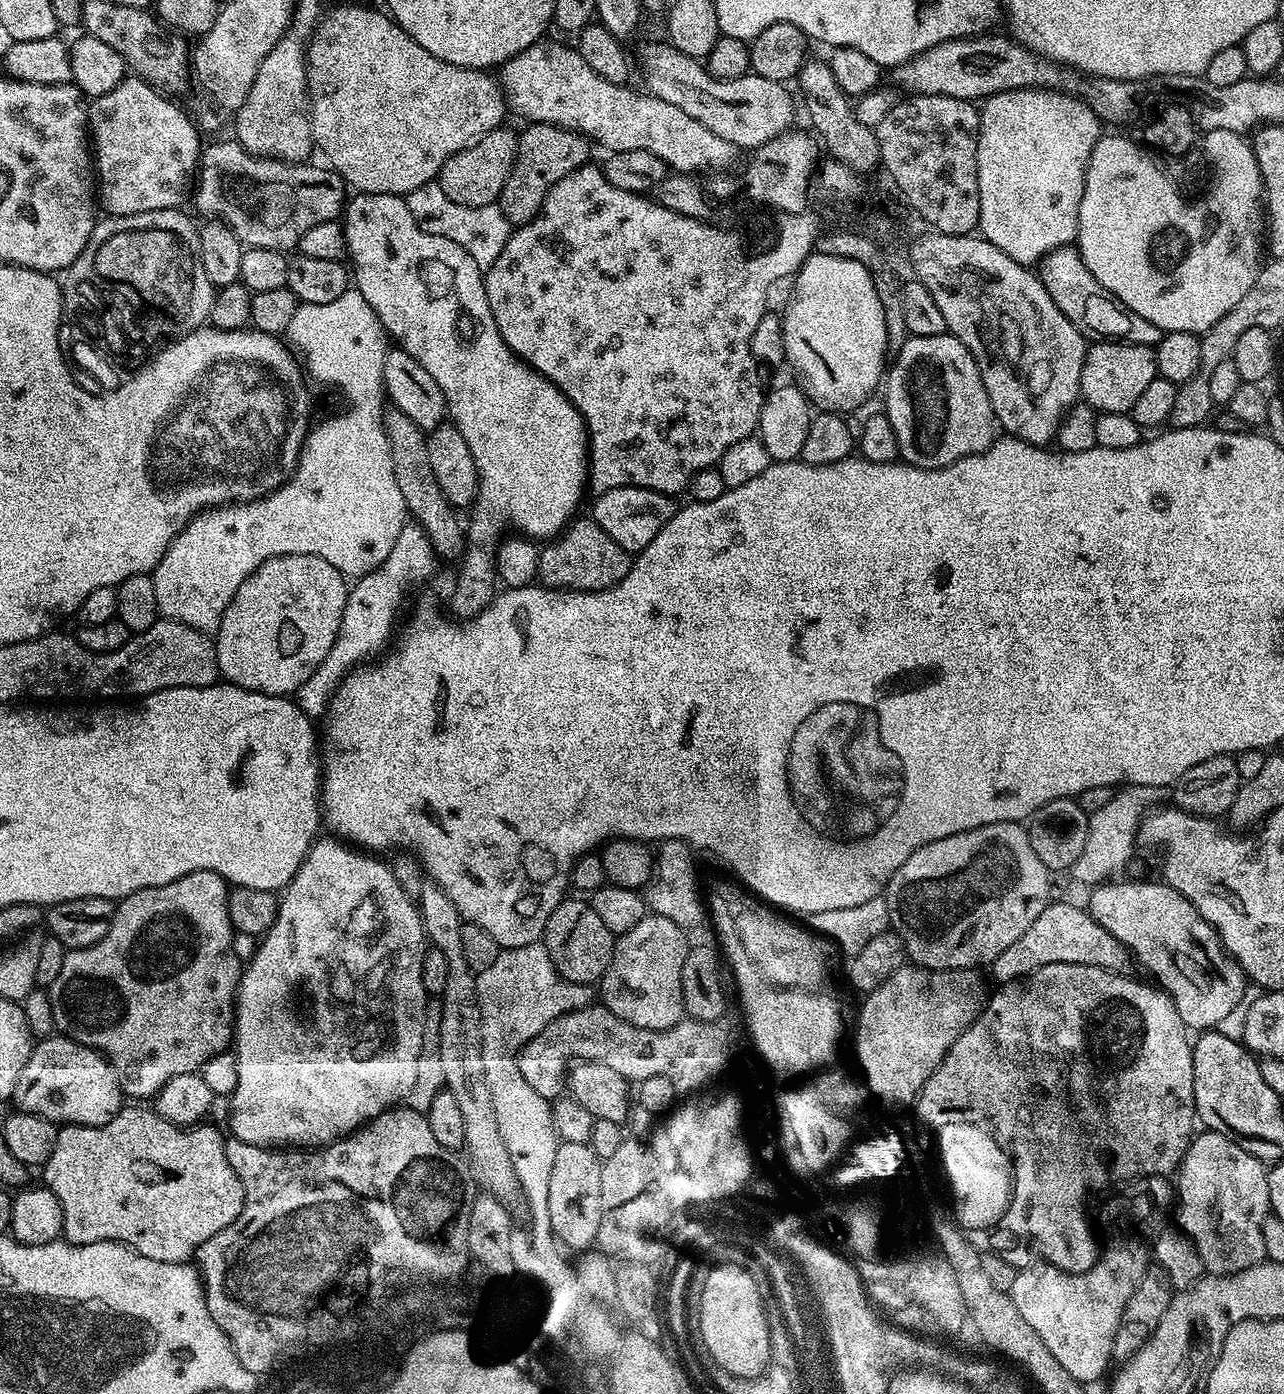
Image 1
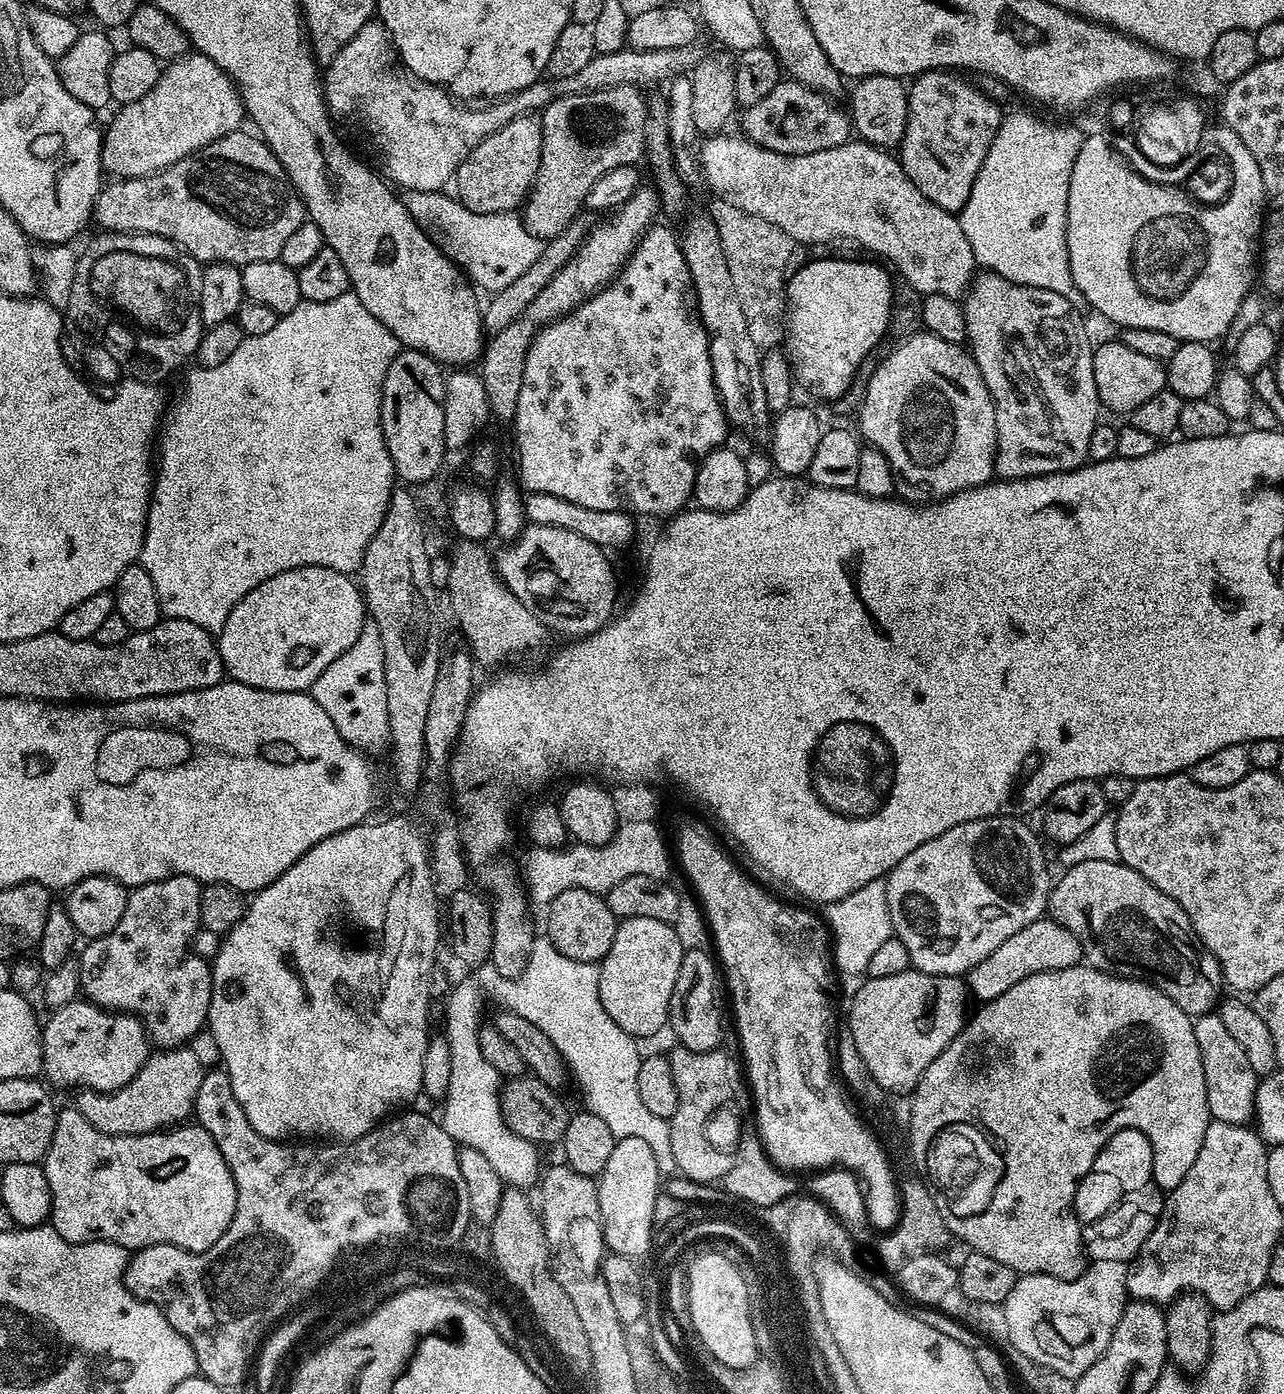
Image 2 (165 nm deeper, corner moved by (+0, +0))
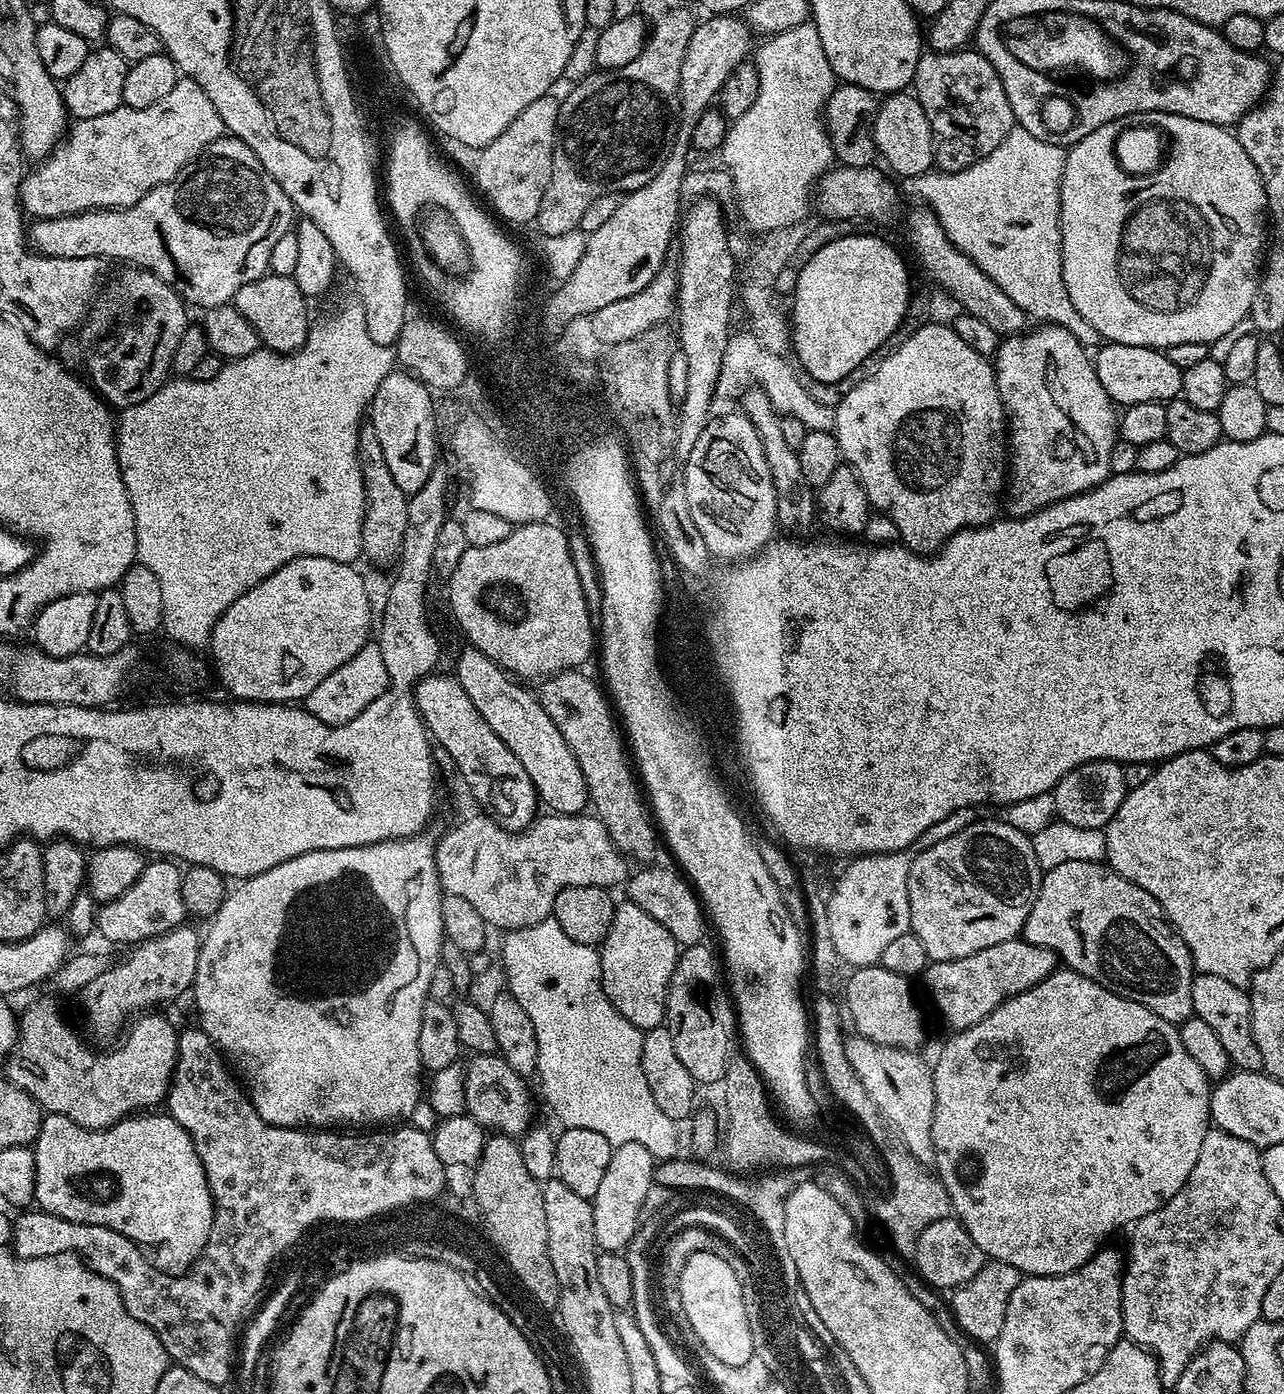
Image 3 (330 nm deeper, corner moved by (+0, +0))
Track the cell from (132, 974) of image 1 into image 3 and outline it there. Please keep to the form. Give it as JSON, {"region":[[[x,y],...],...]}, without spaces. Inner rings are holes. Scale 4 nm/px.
{"region":[[[156,858],[145,863],[138,882],[134,882],[126,894],[99,907],[96,928],[106,939],[113,940],[116,944],[135,946],[142,940],[150,940],[153,936],[161,936],[181,927],[185,920],[181,865],[168,858]]]}

